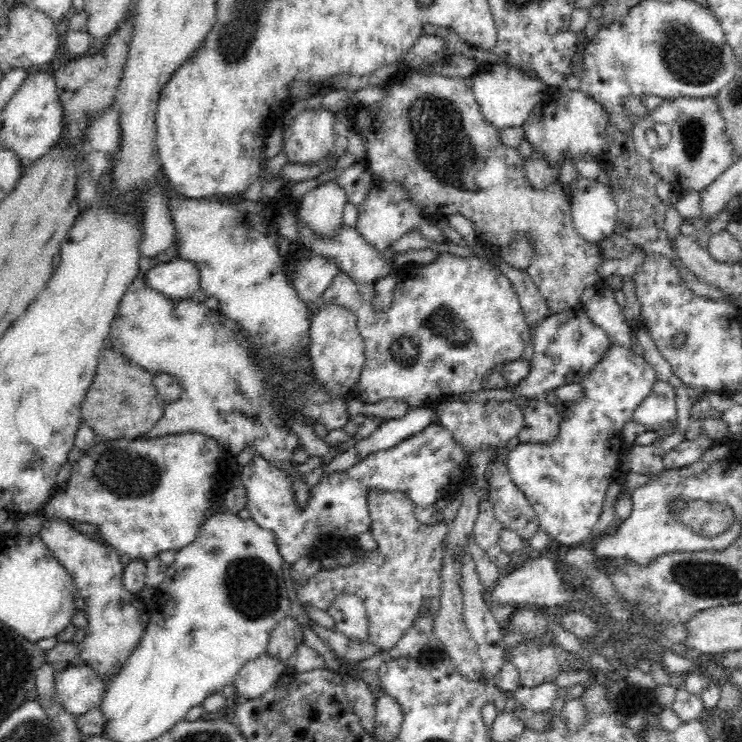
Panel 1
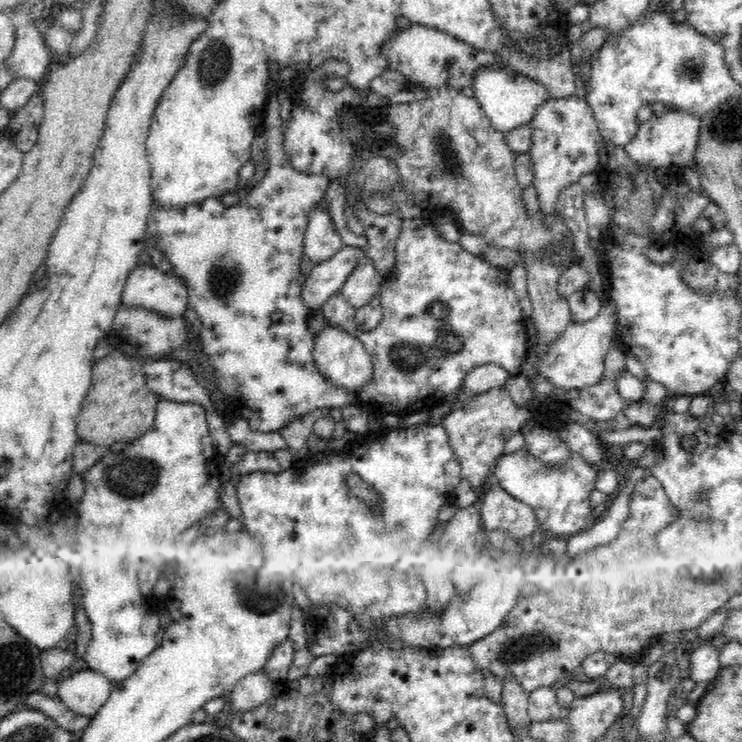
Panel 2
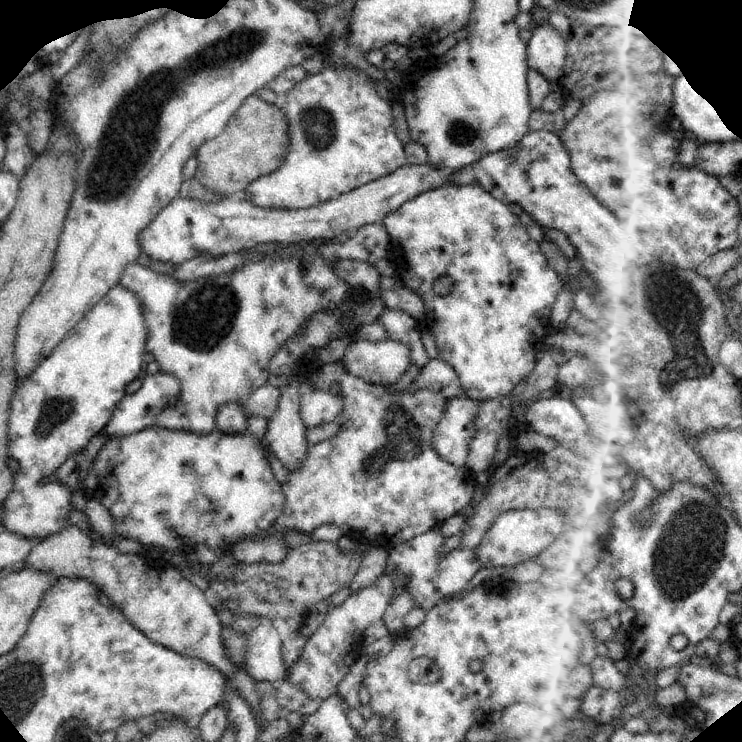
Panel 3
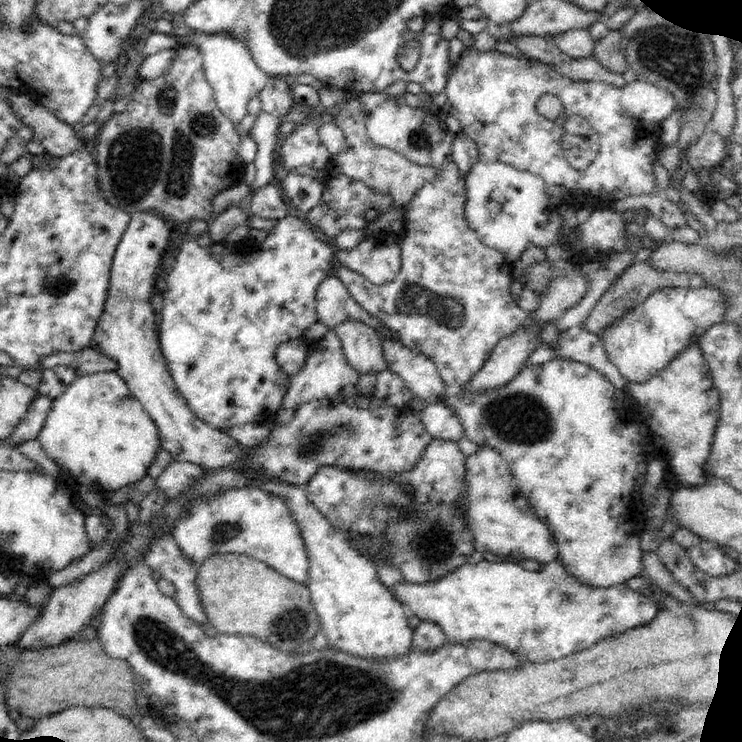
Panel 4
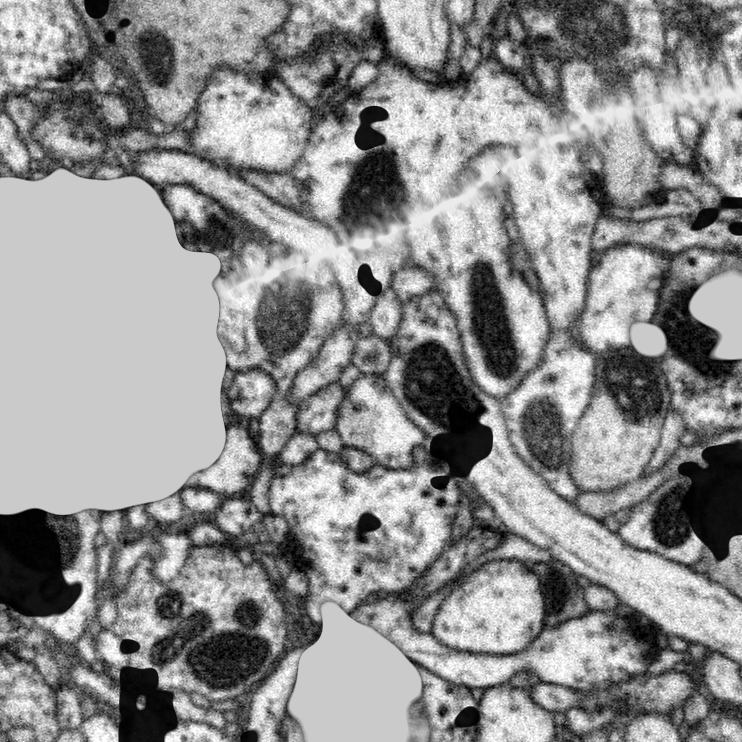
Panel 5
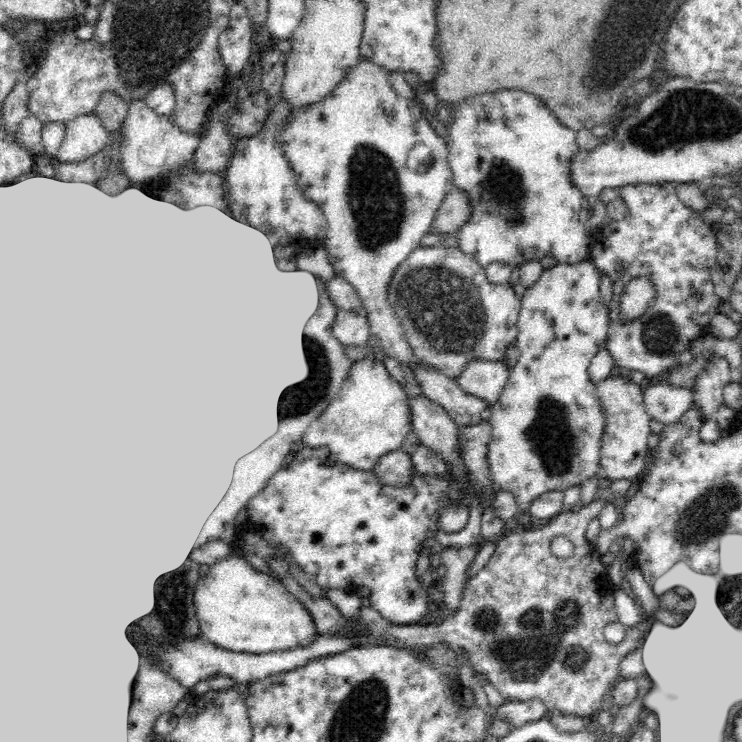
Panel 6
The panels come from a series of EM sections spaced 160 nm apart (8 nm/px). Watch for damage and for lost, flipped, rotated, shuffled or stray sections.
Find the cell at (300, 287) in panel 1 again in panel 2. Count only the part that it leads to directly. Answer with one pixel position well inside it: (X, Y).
(327, 279)

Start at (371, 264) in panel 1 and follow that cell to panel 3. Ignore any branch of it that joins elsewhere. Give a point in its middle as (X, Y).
(318, 407)

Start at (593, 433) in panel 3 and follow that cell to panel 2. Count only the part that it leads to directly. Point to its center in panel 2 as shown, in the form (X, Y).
(499, 511)

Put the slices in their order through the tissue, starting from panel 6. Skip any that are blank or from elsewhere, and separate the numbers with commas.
6, 5, 4, 3, 2, 1

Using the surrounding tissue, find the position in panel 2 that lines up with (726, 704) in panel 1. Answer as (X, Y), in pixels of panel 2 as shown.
(735, 704)

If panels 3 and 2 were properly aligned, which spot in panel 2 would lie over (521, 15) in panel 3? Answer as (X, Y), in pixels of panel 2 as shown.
(199, 705)

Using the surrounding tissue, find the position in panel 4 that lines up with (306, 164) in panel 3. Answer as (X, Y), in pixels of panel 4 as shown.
(242, 538)

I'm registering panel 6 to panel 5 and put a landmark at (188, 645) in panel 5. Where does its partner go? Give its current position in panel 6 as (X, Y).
(545, 643)

